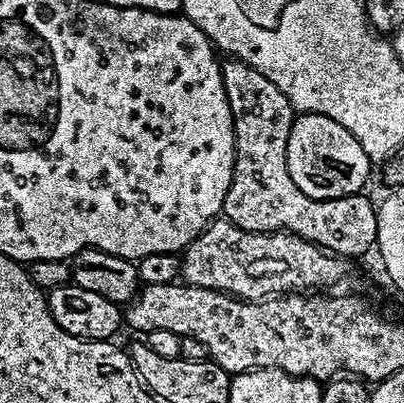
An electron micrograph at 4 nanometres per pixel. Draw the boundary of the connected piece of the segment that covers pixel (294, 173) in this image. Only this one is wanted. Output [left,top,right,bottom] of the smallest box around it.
[286,113,372,198]

